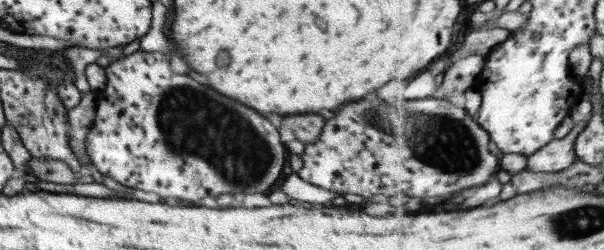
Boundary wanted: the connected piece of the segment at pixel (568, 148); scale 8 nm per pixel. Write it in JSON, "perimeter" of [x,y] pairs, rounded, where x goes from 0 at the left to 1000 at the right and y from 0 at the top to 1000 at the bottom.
{"perimeter":[[[965,484],[949,508],[932,556],[917,556],[899,600],[874,628],[874,676],[886,692],[922,692],[949,660],[957,636],[954,560],[974,492]]]}

